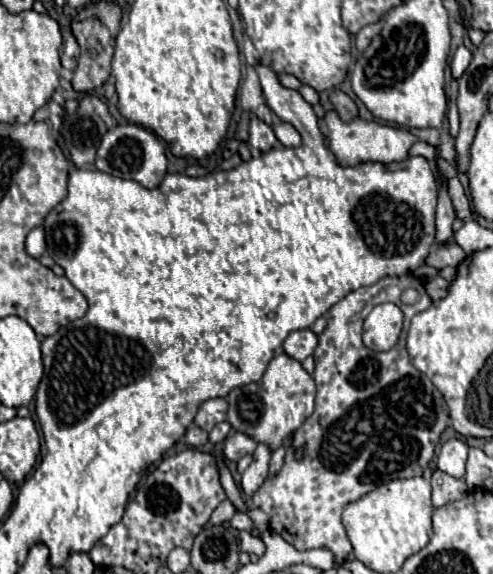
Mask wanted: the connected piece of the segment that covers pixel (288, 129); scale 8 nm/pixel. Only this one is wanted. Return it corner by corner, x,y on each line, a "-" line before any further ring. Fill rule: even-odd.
280,122
278,126
274,126
274,132
276,132
276,138
278,138
284,146
292,146
292,148
300,146
300,134
298,134
298,130
296,130
292,124

